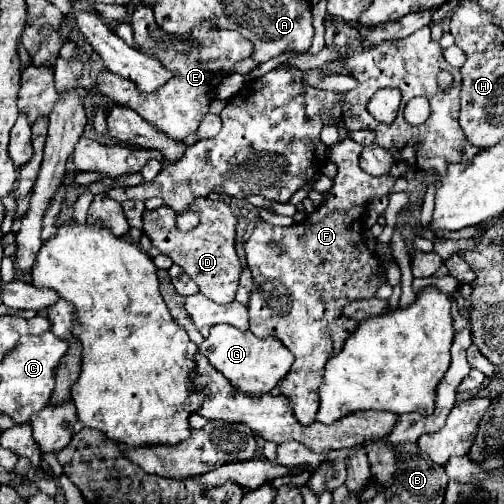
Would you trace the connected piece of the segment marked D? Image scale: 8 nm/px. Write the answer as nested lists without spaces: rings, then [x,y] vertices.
[[[201,198],[193,202],[193,210],[201,214],[201,222],[195,230],[181,234],[175,228],[175,212],[167,206],[157,210],[145,210],[143,214],[143,230],[149,236],[151,244],[165,256],[169,256],[177,266],[181,266],[191,280],[199,286],[199,292],[211,298],[217,304],[227,304],[235,298],[241,264],[235,252],[235,224],[237,218],[225,202],[215,202],[209,198]]]

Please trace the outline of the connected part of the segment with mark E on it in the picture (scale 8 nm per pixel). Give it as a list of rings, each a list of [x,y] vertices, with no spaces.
[[[137,4],[129,16],[131,28],[133,28],[133,40],[135,40],[135,48],[139,52],[143,52],[145,56],[157,58],[161,60],[163,68],[173,72],[173,78],[169,78],[161,88],[157,88],[155,92],[141,92],[137,88],[135,82],[125,80],[109,70],[99,72],[97,82],[95,82],[95,92],[99,96],[103,96],[107,102],[105,106],[125,106],[135,110],[137,114],[141,114],[145,120],[149,120],[151,124],[157,124],[157,128],[161,128],[165,134],[177,138],[177,140],[191,140],[197,134],[197,128],[201,124],[201,118],[209,112],[209,104],[213,100],[213,90],[221,84],[223,78],[227,78],[229,74],[233,74],[233,66],[249,56],[253,56],[253,44],[243,38],[239,32],[233,30],[221,30],[211,26],[201,26],[195,28],[191,32],[191,40],[179,38],[185,46],[189,46],[189,52],[179,52],[179,48],[175,46],[173,40],[163,40],[163,50],[155,52],[155,40],[151,36],[151,32],[159,30],[155,18],[153,18],[153,10],[147,4]]]

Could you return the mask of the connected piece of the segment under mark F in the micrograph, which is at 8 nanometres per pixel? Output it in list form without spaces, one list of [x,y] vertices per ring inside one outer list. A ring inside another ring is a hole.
[[[347,138],[329,148],[329,160],[333,160],[339,166],[339,172],[335,176],[335,184],[329,190],[329,196],[319,204],[319,208],[309,214],[301,224],[293,224],[287,228],[271,226],[267,222],[259,222],[249,240],[245,242],[245,258],[247,268],[253,274],[253,290],[249,298],[249,318],[251,318],[251,332],[259,338],[265,336],[277,336],[285,348],[295,356],[295,362],[291,366],[291,372],[285,376],[281,384],[281,394],[289,396],[295,416],[301,420],[301,424],[315,422],[317,406],[319,406],[319,386],[323,382],[323,370],[331,356],[335,356],[341,350],[341,344],[345,338],[357,328],[355,320],[349,320],[341,314],[341,308],[347,302],[361,300],[361,298],[373,298],[375,288],[367,284],[369,276],[377,272],[377,258],[369,252],[365,236],[363,236],[363,216],[367,214],[367,204],[371,198],[389,196],[397,178],[407,174],[411,170],[405,162],[395,162],[391,170],[383,176],[371,176],[361,170],[359,166],[359,154],[361,144]]]

